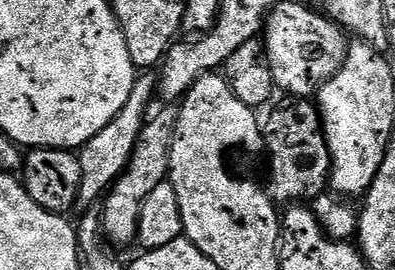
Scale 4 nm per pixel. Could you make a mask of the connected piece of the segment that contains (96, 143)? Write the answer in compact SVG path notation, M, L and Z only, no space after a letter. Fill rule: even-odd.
M151 71L140 72L133 83L133 91L129 91L129 100L125 102L125 107L121 107L121 111L113 115L113 120L104 129L97 131L97 135L93 135L93 139L89 139L89 143L85 143L82 149L78 150L81 185L77 205L78 208L81 207L80 210L91 209L123 173L143 130L143 123L149 116L149 110L152 108L151 99L153 101L156 95L156 74Z

